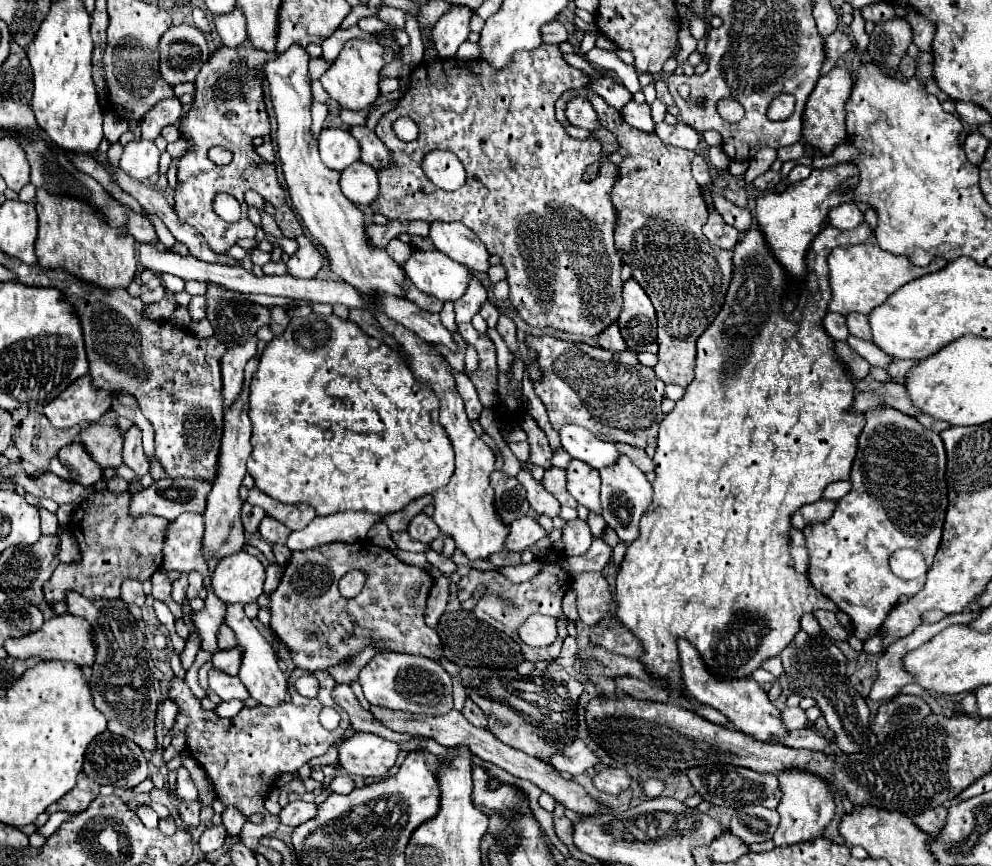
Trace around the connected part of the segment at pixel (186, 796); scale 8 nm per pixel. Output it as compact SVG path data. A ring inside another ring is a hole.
M183 767L177 771L177 781L175 781L173 793L181 801L193 801L193 799L197 799L197 787L193 785L193 781L189 777L189 771L183 769Z

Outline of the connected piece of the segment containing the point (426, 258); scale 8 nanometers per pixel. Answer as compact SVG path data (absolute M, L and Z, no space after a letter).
M415 249L405 263L405 273L419 291L441 301L457 301L467 291L469 279L473 277L467 267L437 249Z

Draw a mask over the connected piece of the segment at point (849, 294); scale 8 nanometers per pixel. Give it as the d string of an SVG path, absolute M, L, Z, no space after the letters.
M873 241L851 247L837 247L829 253L827 263L829 263L829 285L833 291L829 311L841 315L849 315L849 313L869 315L875 307L885 303L887 297L891 297L903 285L911 283L917 277L935 273L947 265L945 259L933 259L933 263L925 267L917 267L907 257L887 253Z

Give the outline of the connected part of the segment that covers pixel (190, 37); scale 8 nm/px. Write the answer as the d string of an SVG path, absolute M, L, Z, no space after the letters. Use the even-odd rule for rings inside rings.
M175 25L175 27L169 27L163 37L161 37L161 75L171 83L171 85L177 85L177 83L185 83L185 81L193 81L195 75L199 73L203 61L211 55L209 53L209 47L207 47L207 41L205 41L205 35L193 27L193 25Z

